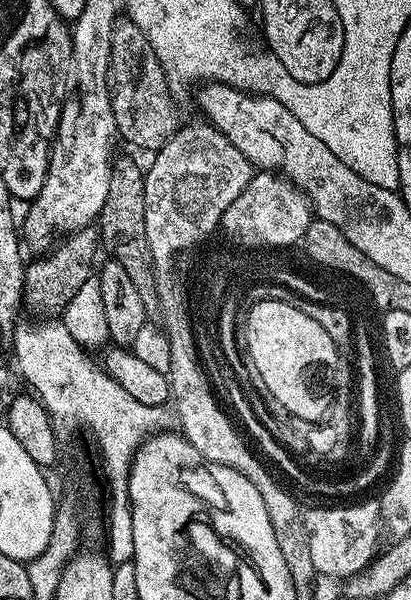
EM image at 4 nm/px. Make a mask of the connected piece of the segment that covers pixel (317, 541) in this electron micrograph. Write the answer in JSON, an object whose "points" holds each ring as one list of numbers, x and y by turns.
{"points":[[378,501,359,502,356,506,341,505,345,504,328,504,309,509,303,516,303,523,316,575,328,574,331,578,346,580,366,570,375,561,380,549,381,519]]}

